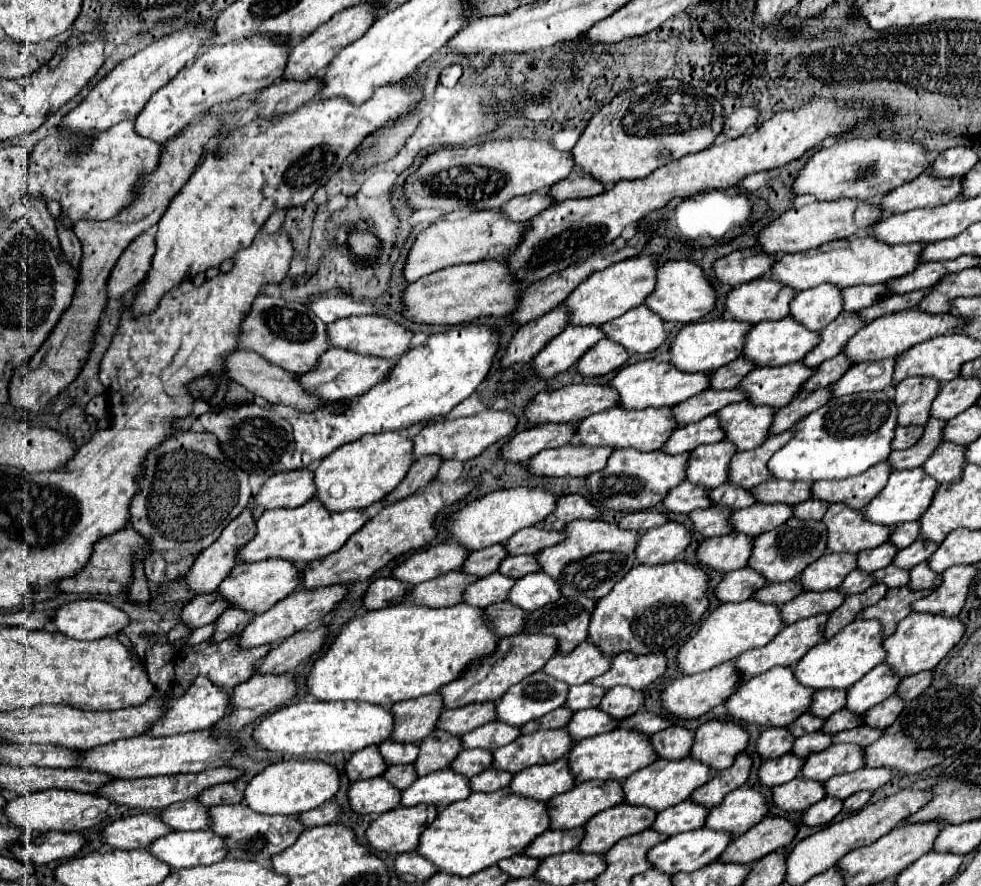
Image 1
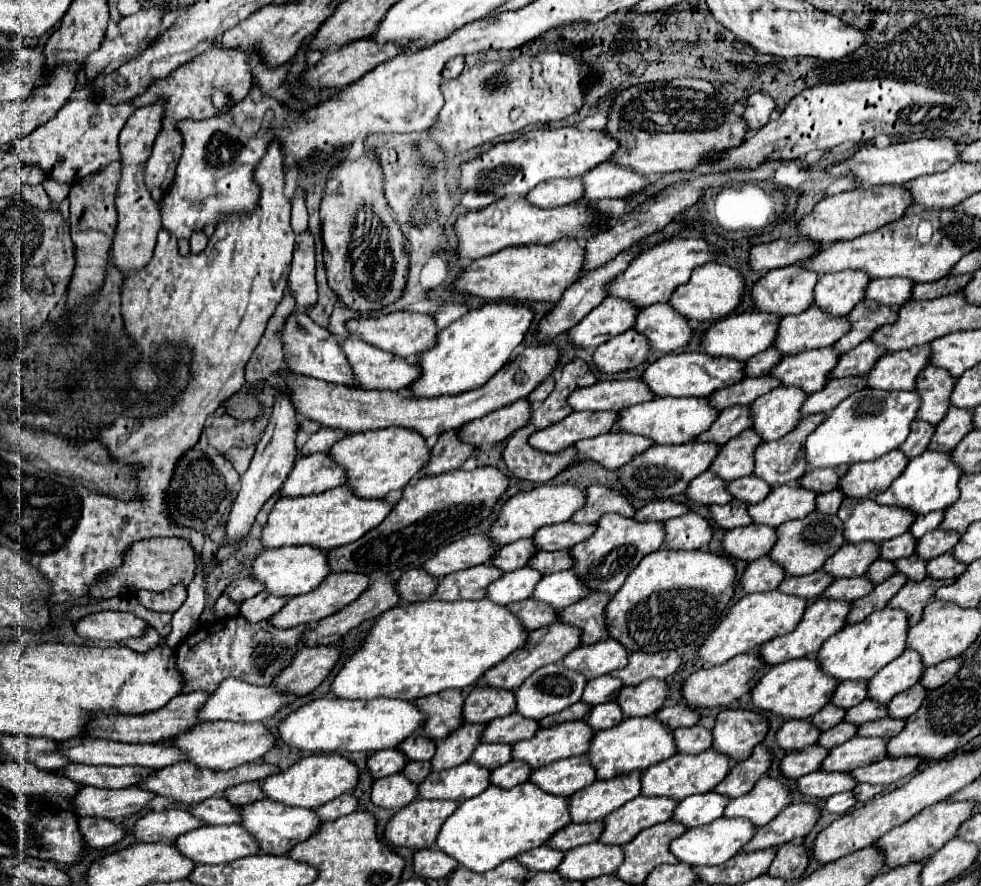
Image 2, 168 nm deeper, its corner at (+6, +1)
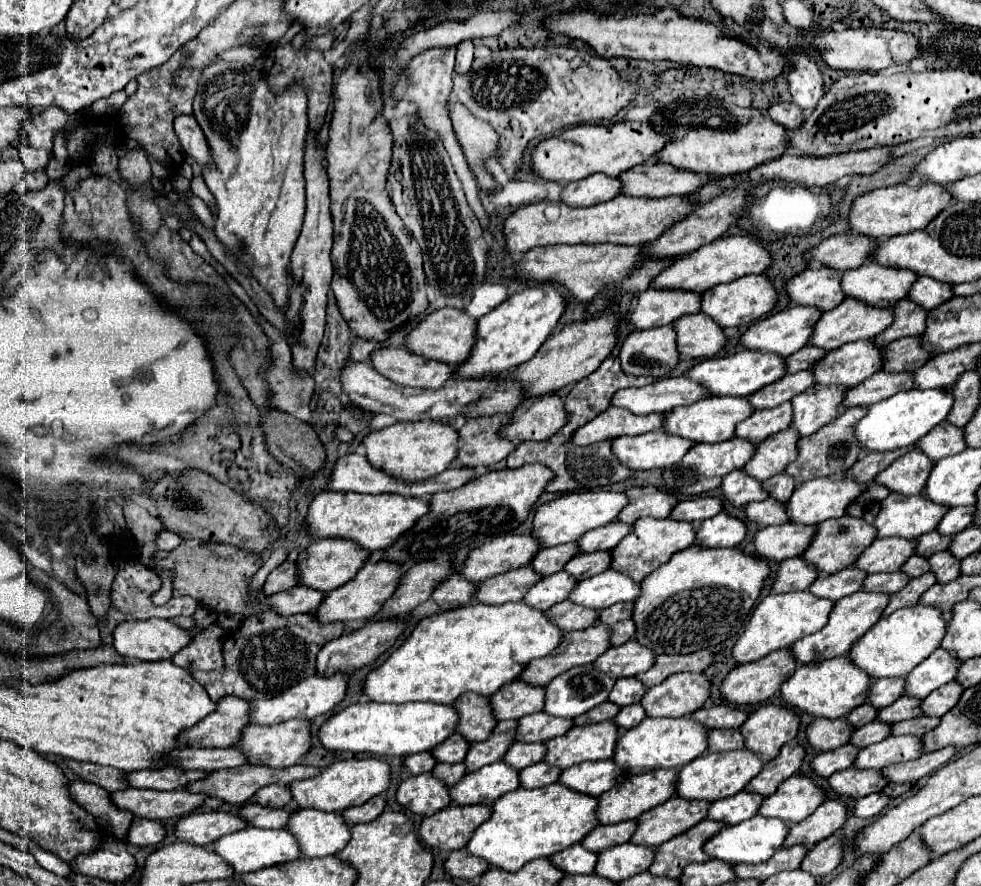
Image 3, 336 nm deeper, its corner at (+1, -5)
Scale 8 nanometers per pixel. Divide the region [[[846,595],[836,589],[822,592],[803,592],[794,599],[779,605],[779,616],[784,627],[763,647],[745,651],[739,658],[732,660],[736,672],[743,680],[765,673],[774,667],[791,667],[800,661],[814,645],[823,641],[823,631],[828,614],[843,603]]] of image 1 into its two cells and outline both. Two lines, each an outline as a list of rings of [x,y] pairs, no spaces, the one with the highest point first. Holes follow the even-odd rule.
[[[836,589],[822,592],[803,592],[794,599],[779,605],[781,623],[793,625],[796,621],[814,617],[820,614],[829,614],[843,603],[846,595]]]
[[[820,614],[796,621],[793,625],[784,626],[768,644],[745,651],[739,658],[733,659],[732,662],[735,664],[736,672],[745,680],[749,679],[749,677],[755,677],[755,675],[765,673],[774,667],[792,668],[807,651],[820,643],[820,641],[823,641],[823,631],[827,620],[828,614]]]

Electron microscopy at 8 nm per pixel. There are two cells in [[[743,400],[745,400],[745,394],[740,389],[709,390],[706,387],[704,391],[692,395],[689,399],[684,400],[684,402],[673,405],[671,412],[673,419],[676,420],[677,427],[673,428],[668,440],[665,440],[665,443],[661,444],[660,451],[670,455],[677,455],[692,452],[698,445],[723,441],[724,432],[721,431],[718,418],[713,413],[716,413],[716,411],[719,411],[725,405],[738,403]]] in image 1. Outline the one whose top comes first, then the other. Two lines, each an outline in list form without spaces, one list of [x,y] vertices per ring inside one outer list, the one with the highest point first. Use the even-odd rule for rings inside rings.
[[[706,387],[704,391],[692,395],[684,402],[673,405],[671,412],[677,426],[682,426],[701,421],[704,417],[709,417],[725,405],[743,400],[745,400],[745,394],[740,389],[709,390]]]
[[[712,414],[696,423],[673,428],[668,440],[661,444],[660,451],[670,455],[689,453],[698,445],[723,441],[723,435],[718,418]]]

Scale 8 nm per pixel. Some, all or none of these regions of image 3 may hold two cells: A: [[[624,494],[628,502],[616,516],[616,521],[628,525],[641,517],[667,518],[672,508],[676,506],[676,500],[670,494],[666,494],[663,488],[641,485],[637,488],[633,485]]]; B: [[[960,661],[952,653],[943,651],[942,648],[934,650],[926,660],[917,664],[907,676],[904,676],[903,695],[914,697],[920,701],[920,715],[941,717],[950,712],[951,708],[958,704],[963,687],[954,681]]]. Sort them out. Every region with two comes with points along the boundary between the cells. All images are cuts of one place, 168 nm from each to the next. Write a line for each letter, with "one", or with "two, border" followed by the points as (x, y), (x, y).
A: one
B: two, border (953, 681), (948, 681), (937, 687), (920, 701)

